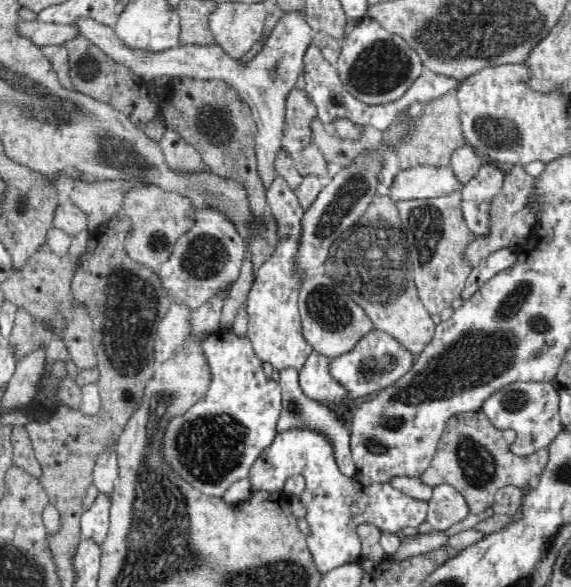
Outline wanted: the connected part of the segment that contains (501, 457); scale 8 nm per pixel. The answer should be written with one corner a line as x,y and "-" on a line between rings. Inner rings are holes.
482,408
450,417
429,467
420,476
421,480
431,488
441,483
455,487
467,500
469,515
484,513
493,506
497,491
508,485
525,487
541,476
549,461
549,448
539,449
525,457
511,453
509,444
513,439
513,434
497,430

